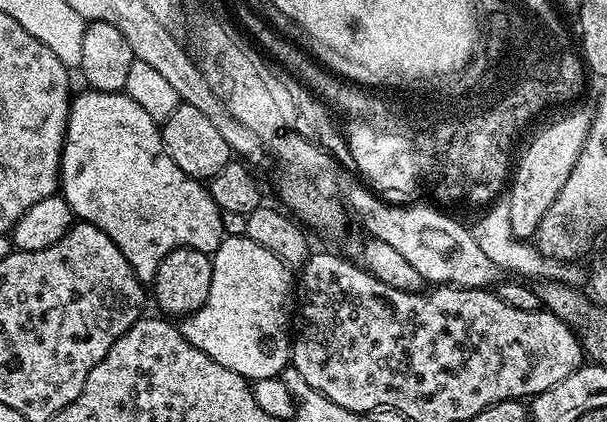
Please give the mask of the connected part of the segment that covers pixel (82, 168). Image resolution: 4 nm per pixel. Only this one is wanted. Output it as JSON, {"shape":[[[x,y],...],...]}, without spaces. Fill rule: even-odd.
{"shape":[[[91,87],[85,88],[85,90],[85,93],[77,92],[68,107],[68,130],[64,136],[64,151],[60,155],[59,188],[62,190],[64,202],[70,206],[73,214],[81,222],[102,230],[116,244],[118,251],[122,251],[122,255],[126,255],[126,263],[130,263],[137,279],[142,283],[151,282],[155,278],[162,259],[170,251],[183,247],[185,249],[197,249],[209,255],[215,253],[226,236],[224,232],[224,213],[216,206],[207,188],[197,178],[186,175],[186,171],[182,171],[182,167],[178,167],[178,163],[174,163],[174,159],[170,159],[170,155],[166,155],[164,141],[160,137],[161,126],[150,115],[146,115],[146,111],[142,111],[142,107],[138,107],[138,103],[133,97],[129,97],[123,91],[107,93]]]}

